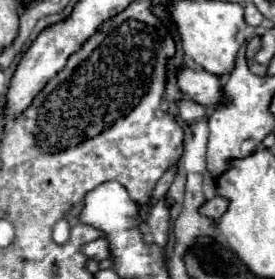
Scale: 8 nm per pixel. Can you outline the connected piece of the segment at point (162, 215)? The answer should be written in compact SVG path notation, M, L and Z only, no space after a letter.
M160 199L148 221L146 221L146 229L144 229L144 241L148 243L156 243L158 247L164 247L166 241L168 241L168 205L166 205L166 199Z

